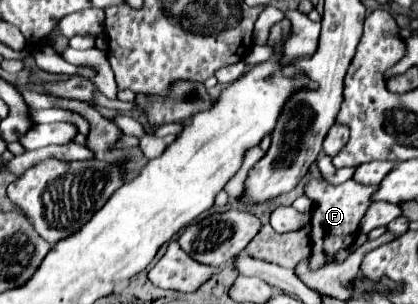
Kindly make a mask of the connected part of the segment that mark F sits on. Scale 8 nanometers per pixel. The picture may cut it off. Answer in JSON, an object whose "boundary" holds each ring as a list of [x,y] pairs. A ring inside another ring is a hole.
{"boundary":[[[311,179],[305,183],[305,195],[313,201],[311,209],[311,231],[309,231],[309,241],[311,241],[311,255],[309,255],[309,269],[321,269],[323,265],[329,265],[335,261],[335,255],[339,251],[349,251],[353,253],[353,241],[359,231],[359,223],[367,209],[373,203],[373,195],[379,187],[377,185],[363,185],[353,179],[341,183],[341,185],[331,185],[325,179]]]}

